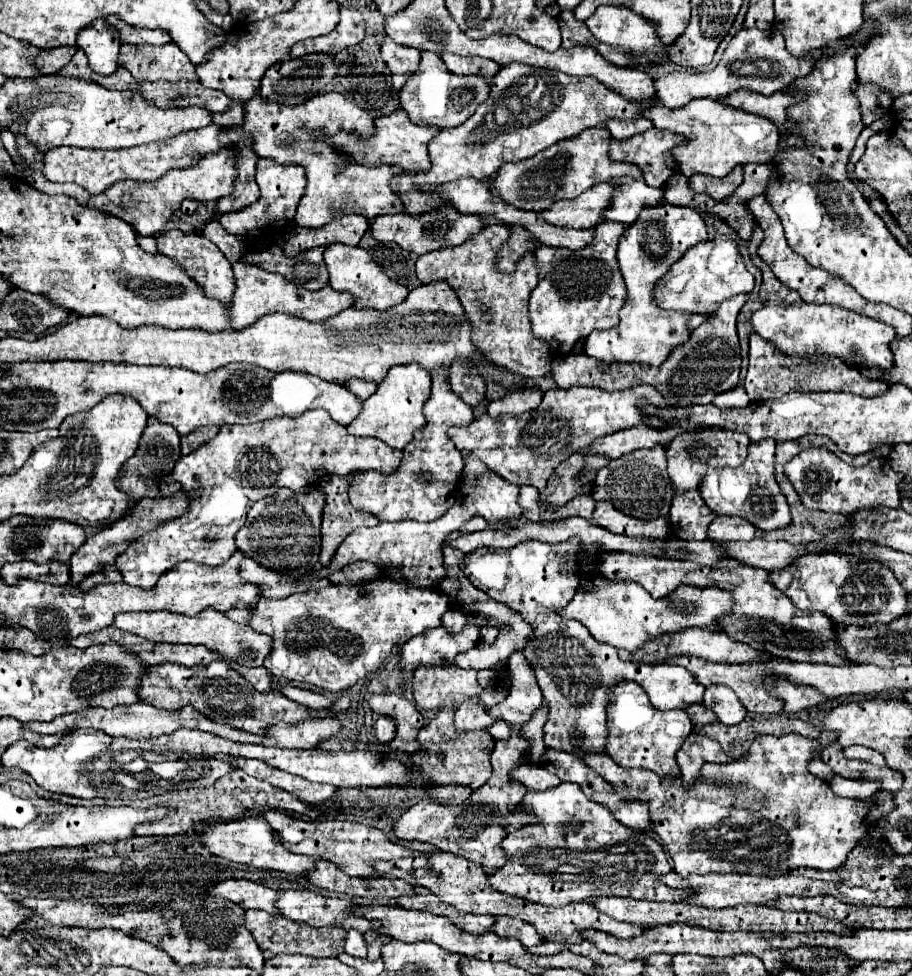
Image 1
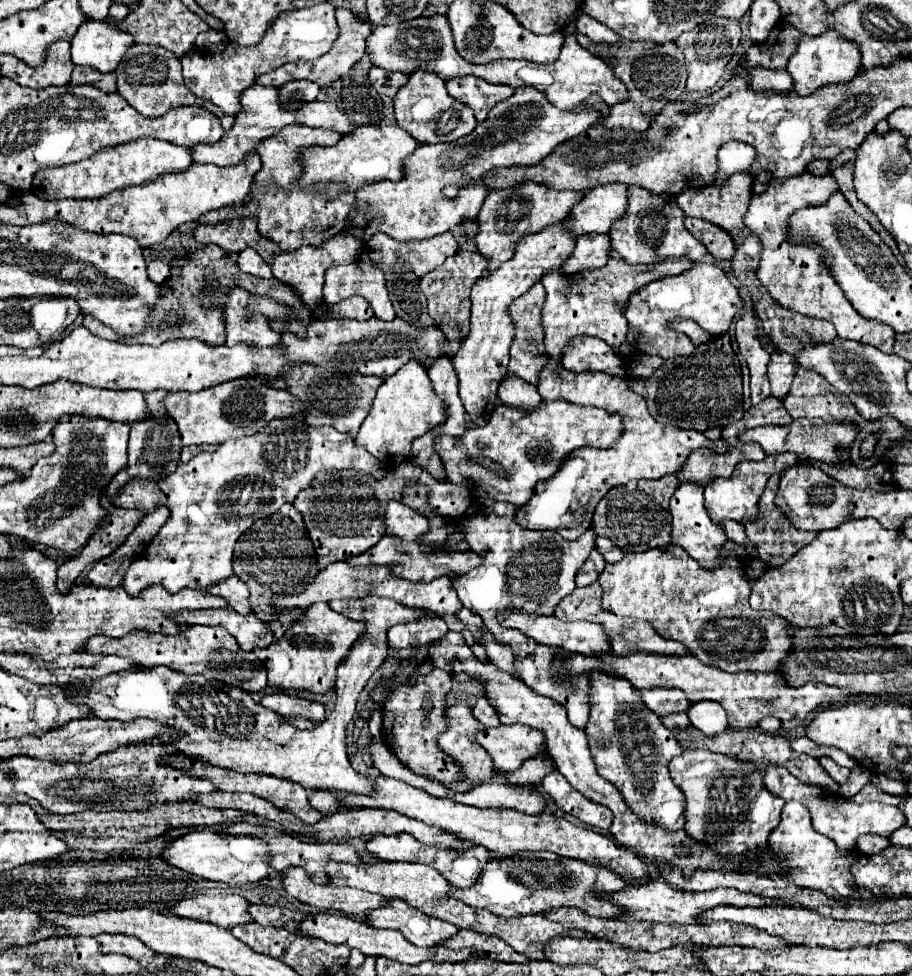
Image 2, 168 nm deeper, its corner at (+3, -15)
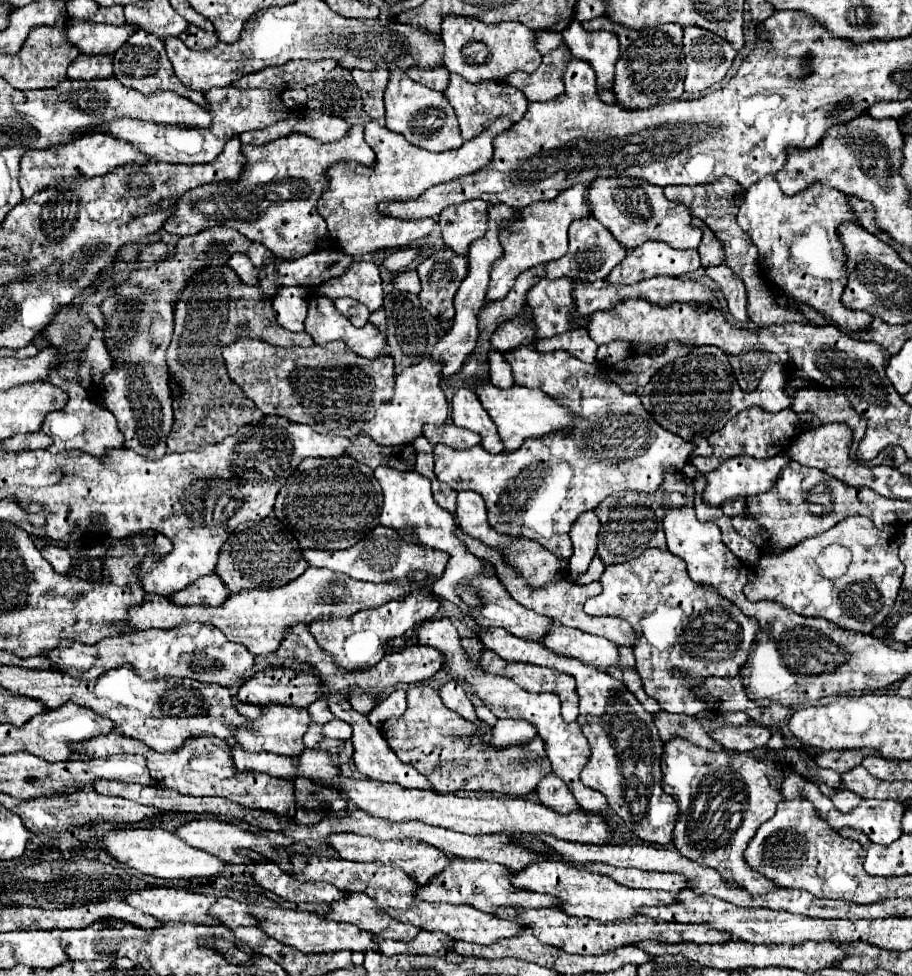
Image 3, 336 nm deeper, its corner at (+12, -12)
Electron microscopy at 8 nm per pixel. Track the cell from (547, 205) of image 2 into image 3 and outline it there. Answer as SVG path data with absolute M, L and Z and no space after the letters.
M496 204L496 206L490 206L490 212L488 212L488 232L484 238L476 240L472 246L470 246L470 252L468 252L468 276L466 280L462 282L456 298L454 298L454 306L456 306L456 316L454 316L454 322L452 322L452 328L448 330L448 334L444 338L438 340L436 348L434 348L434 354L432 358L434 360L444 360L444 368L442 368L442 376L444 378L450 378L454 372L458 372L462 368L462 364L466 362L466 358L474 352L476 344L478 344L478 312L484 304L484 294L486 294L486 288L488 288L488 280L490 280L490 266L494 260L498 260L502 256L502 246L498 242L498 234L496 234L496 228L502 228L502 226L508 226L510 220L516 216L516 210L506 206L506 204Z

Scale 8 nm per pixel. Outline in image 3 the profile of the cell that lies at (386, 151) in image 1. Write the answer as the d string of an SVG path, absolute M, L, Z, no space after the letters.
M354 126L348 136L344 136L338 142L320 142L306 134L290 134L286 138L272 140L264 146L250 146L244 144L240 150L246 158L246 164L238 176L236 182L210 182L204 186L198 186L194 190L188 190L180 196L174 196L170 200L162 200L154 208L174 208L174 212L164 222L164 230L178 236L198 234L212 226L228 226L238 230L248 240L264 244L276 258L282 260L296 260L314 250L314 244L326 236L326 222L316 212L316 202L322 196L322 192L328 188L328 180L324 176L326 166L340 162L340 160L356 160L364 166L370 166L370 146L364 142L364 128Z

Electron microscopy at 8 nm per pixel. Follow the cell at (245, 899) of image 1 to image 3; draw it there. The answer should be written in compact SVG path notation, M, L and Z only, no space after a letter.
M146 888L140 892L132 892L130 896L126 896L126 902L142 912L146 912L148 916L154 916L156 920L162 922L198 922L198 924L218 924L218 920L214 920L208 914L208 908L214 904L214 896L208 894L196 894L196 892L188 892L188 890L174 890L174 888Z

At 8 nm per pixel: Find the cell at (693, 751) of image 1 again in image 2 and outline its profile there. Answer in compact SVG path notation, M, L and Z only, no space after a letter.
M707 749L683 751L669 763L673 783L685 793L685 831L693 839L711 843L723 857L739 857L767 845L771 831L781 821L783 799L767 793L763 773L751 763L743 763Z

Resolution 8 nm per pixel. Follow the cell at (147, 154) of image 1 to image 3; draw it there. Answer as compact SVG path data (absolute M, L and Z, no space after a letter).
M90 134L90 136L78 136L74 140L68 140L66 144L58 144L56 148L46 150L30 150L20 160L20 188L24 198L32 198L32 194L40 192L52 182L58 182L62 178L92 178L92 176L104 176L106 172L112 172L114 168L128 164L128 162L150 162L148 156L142 156L142 152L134 152L130 144L122 140L114 140L112 136L102 134Z

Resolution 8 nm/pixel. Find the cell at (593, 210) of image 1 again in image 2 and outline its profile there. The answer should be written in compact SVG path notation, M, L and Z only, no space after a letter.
M567 221L547 225L539 233L523 235L515 243L513 257L509 261L501 263L499 269L483 275L473 285L473 289L471 289L471 301L473 301L471 331L469 331L467 341L453 355L453 367L459 377L461 401L465 405L469 419L475 425L483 425L491 417L491 413L495 409L495 401L497 401L497 387L507 371L509 345L515 335L511 317L507 315L507 307L513 303L513 299L517 299L519 295L529 291L531 283L535 283L535 279L541 279L543 271L559 269L563 259L567 259L571 255L571 251L575 249L575 243L577 243L577 237L567 227Z

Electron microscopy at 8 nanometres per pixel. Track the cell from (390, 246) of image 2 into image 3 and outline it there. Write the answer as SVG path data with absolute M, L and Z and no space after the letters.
M406 270L396 274L394 288L408 294L420 294L420 278L416 270Z

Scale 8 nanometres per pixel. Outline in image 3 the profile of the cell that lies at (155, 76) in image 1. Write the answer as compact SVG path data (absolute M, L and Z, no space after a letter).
M144 30L130 34L130 38L126 40L126 44L122 44L122 48L114 52L114 78L118 78L124 86L134 88L134 90L138 90L142 94L150 94L150 92L158 92L158 90L172 90L172 92L176 92L176 94L192 100L194 104L206 106L202 92L186 88L174 76L172 64L170 64L168 56L166 56L166 50L164 50L164 44L154 34L148 34Z

